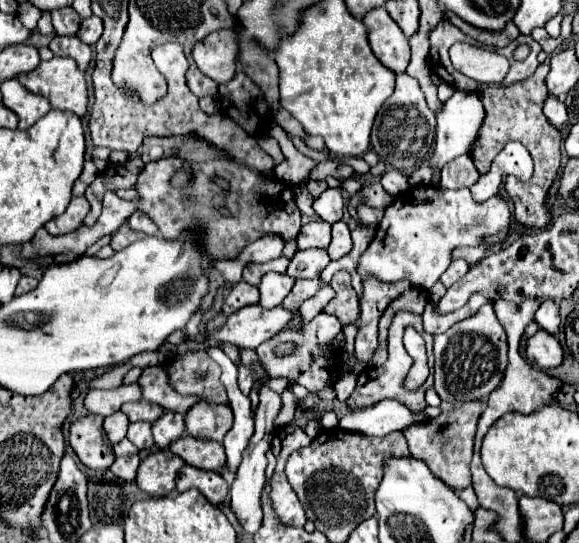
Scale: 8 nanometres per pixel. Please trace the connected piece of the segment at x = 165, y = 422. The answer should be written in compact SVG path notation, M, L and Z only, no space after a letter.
M164 412L154 424L152 424L152 436L156 446L166 448L170 442L186 434L186 424L184 424L184 414L178 412Z

